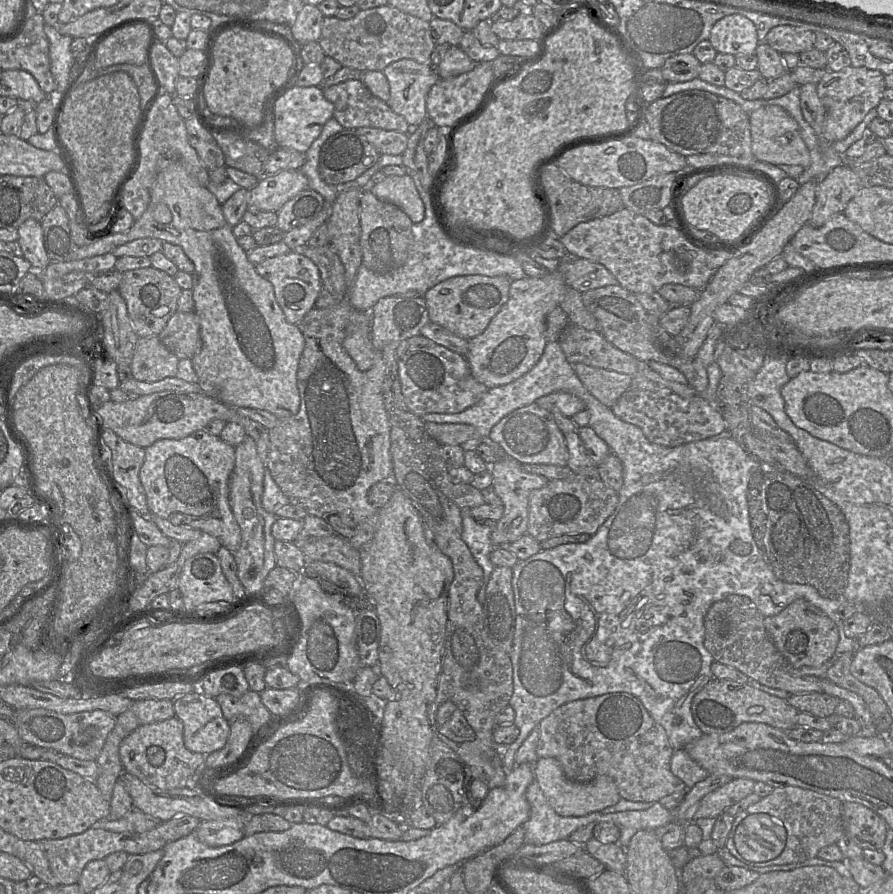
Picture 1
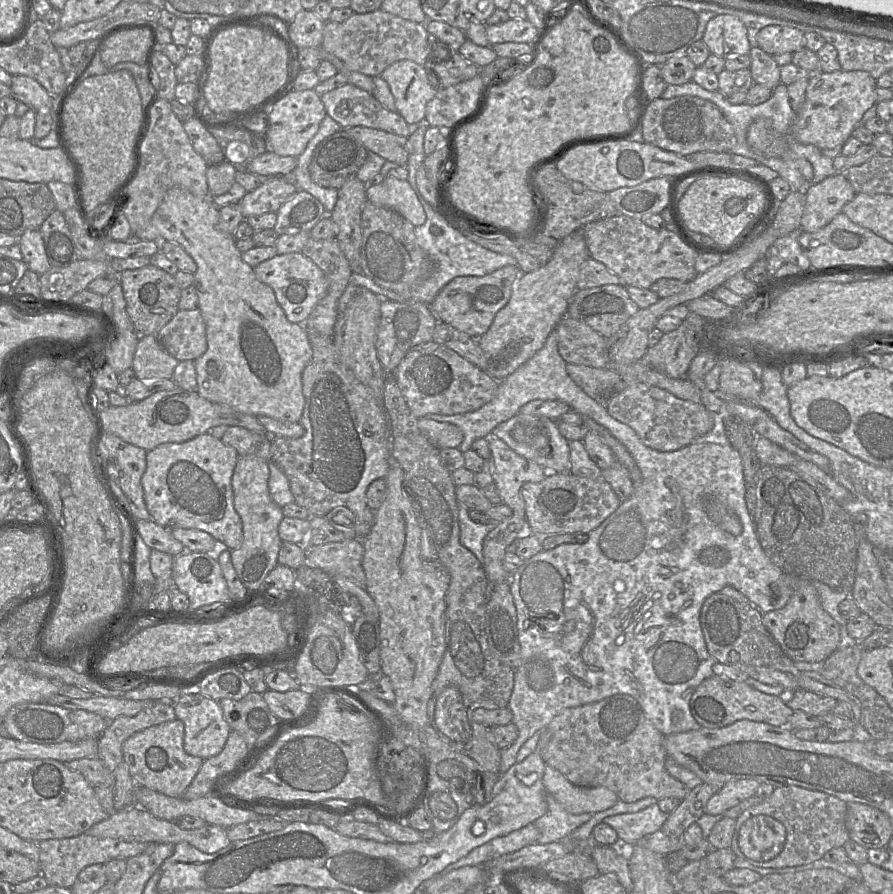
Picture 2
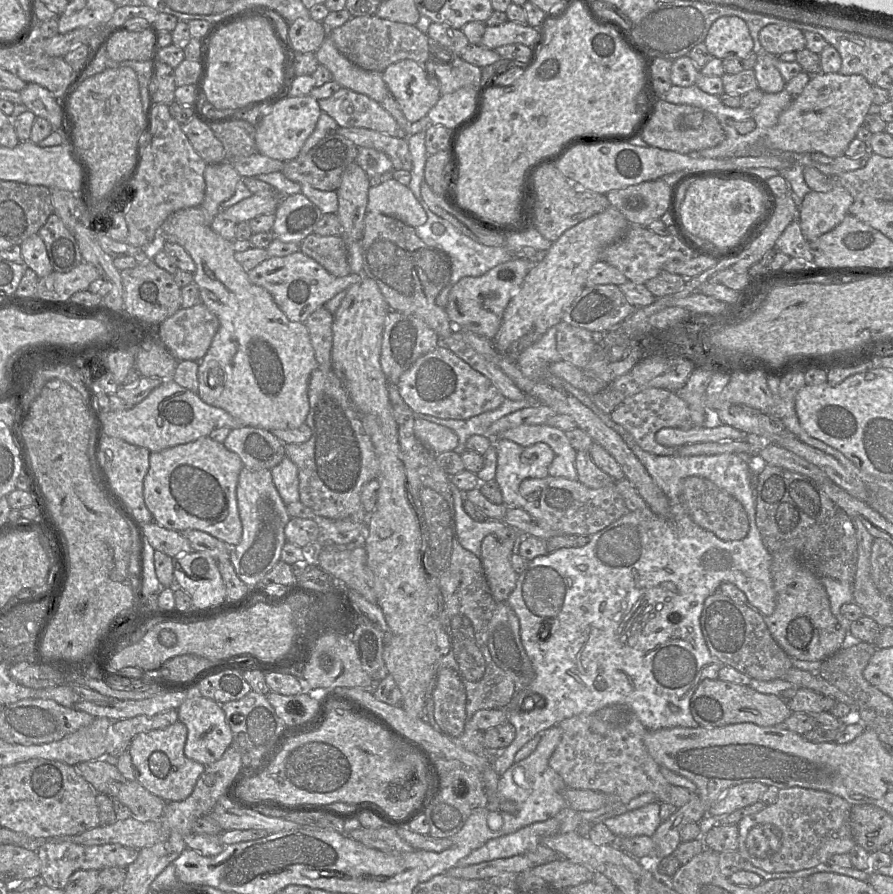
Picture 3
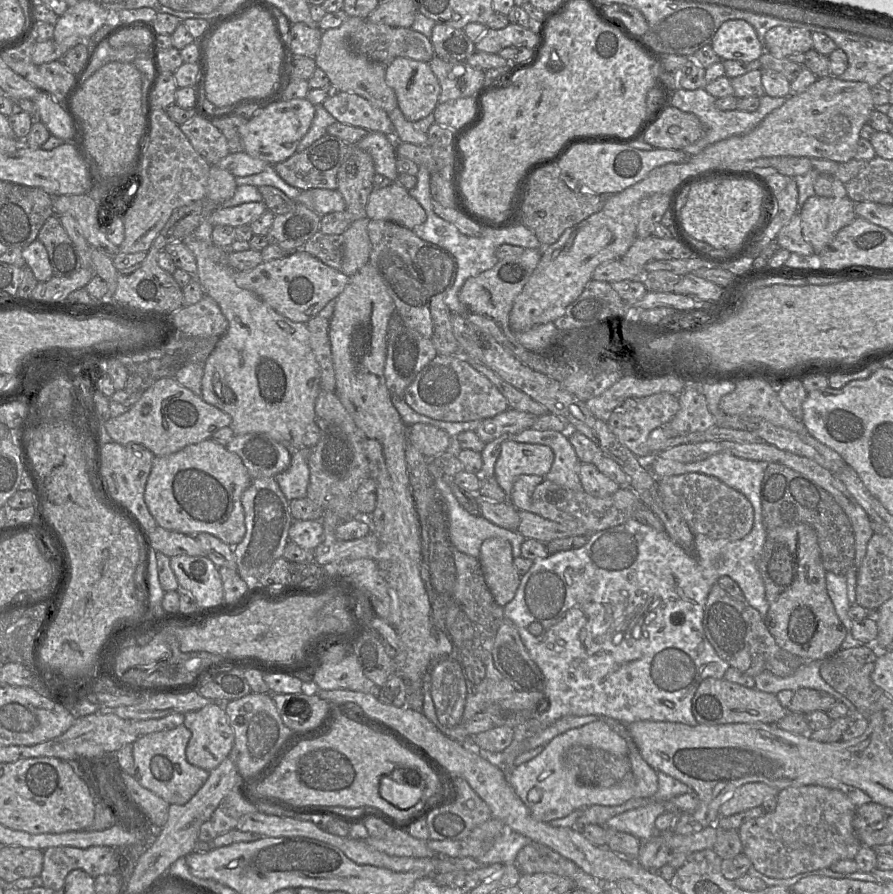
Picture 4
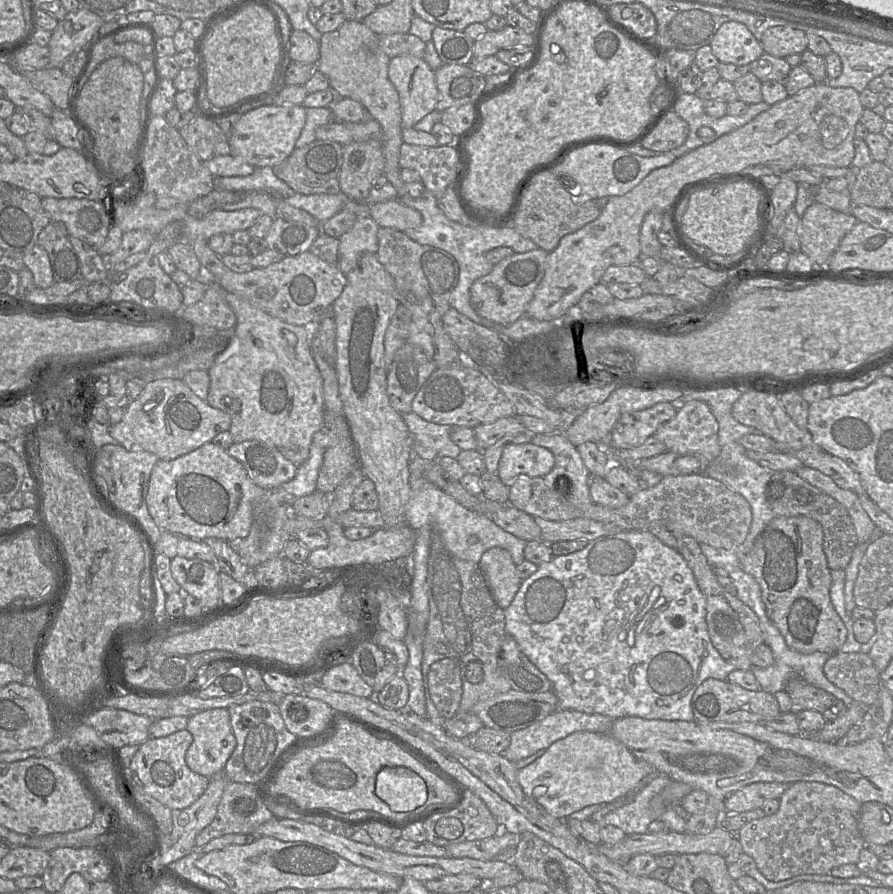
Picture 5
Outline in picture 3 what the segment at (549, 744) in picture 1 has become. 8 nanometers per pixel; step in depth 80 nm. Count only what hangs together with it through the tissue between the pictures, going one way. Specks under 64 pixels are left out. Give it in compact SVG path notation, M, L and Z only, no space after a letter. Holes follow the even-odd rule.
M609 705L591 715L580 714L566 718L556 726L559 726L563 733L549 759L549 765L561 776L567 787L599 791L606 794L609 799L616 798L623 804L628 804L632 799L647 792L655 794L660 803L669 803L676 808L684 806L691 799L692 793L688 789L672 785L664 778L661 766L651 757L644 744L644 737L648 730L629 706ZM592 719L601 719L605 723L605 734L598 734L591 730Z

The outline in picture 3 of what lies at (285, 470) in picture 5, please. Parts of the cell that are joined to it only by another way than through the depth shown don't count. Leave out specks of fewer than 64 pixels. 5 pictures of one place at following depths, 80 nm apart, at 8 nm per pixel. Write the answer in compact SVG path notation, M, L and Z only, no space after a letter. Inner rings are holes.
M241 427L232 429L223 444L228 450L236 453L240 457L243 466L249 470L271 470L286 456L285 444L271 431L258 427Z

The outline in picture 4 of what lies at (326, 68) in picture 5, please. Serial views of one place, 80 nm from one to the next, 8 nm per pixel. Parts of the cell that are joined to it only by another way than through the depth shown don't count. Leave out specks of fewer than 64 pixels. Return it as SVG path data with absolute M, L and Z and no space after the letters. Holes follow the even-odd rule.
M350 17L337 28L324 30L321 36L321 44L315 56L318 68L321 68L328 76L330 84L339 92L350 92L368 100L372 105L391 112L398 107L395 92L385 80L386 66L372 61L363 55L354 52L349 46L350 35L365 21L360 17Z

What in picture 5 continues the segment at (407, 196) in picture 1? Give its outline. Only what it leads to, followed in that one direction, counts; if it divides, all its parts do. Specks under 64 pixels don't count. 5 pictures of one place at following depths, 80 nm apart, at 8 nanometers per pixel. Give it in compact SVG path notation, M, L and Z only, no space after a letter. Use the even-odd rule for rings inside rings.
M400 198L378 202L370 206L370 217L380 226L399 231L421 226L422 214L403 204Z

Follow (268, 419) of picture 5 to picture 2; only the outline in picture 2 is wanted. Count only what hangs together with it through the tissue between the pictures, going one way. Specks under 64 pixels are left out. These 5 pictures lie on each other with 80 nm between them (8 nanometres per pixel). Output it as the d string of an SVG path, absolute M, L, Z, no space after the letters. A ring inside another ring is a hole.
M173 187L164 196L148 226L133 235L138 240L177 243L197 265L194 286L207 337L206 352L194 361L197 393L211 402L228 405L247 415L298 423L305 406L302 373L312 358L308 332L304 323L291 323L287 319L273 289L261 282L254 268L243 261L233 235L219 229L219 208L213 203L213 197L210 194L199 197L182 187Z

